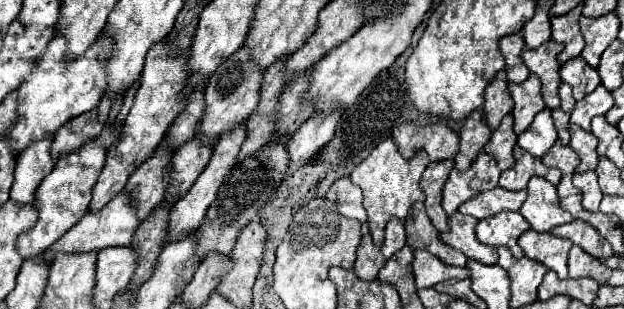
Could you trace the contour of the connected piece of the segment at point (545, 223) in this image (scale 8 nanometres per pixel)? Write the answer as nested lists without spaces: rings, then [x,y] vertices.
[[[534,176],[528,182],[528,198],[520,208],[520,214],[528,220],[536,232],[550,232],[554,226],[572,222],[572,214],[560,206],[556,186],[548,180]]]

